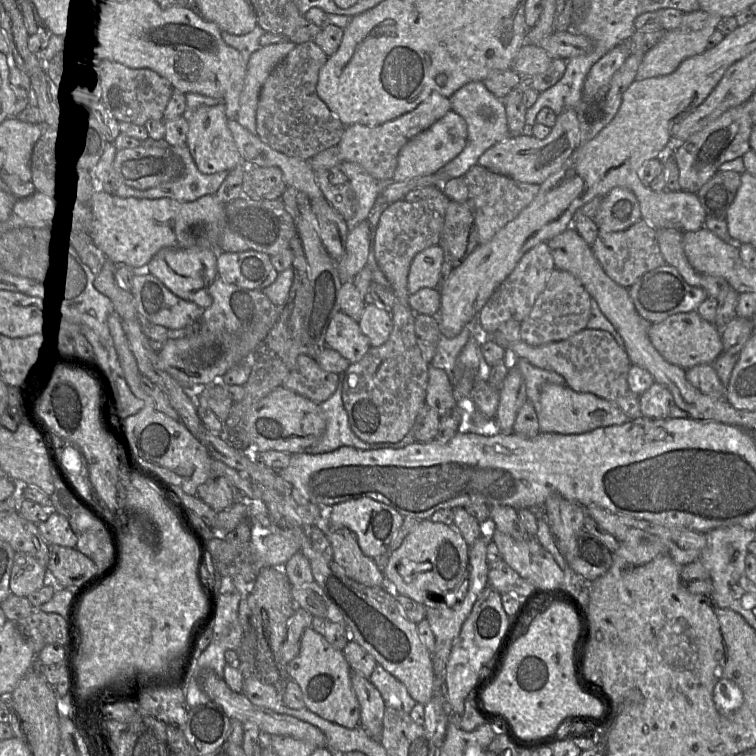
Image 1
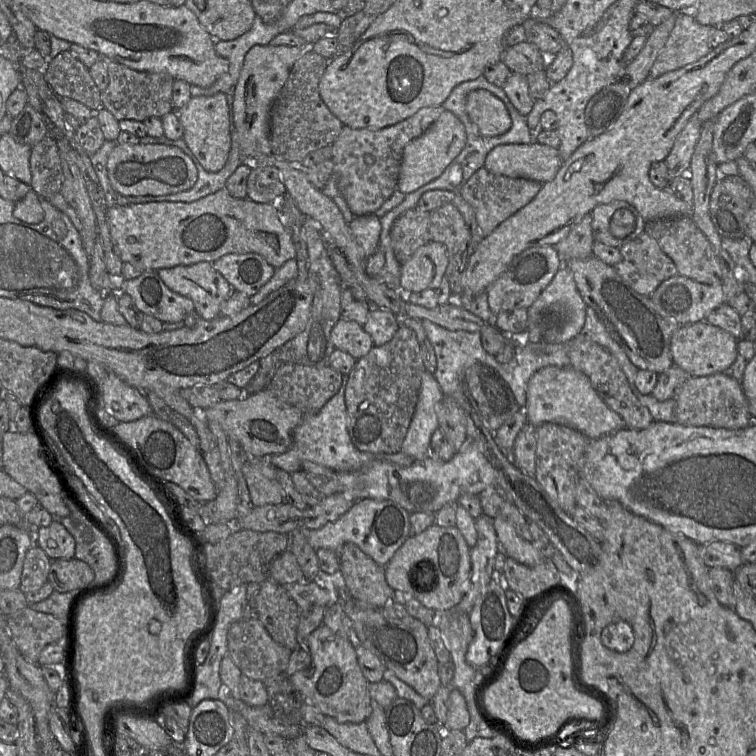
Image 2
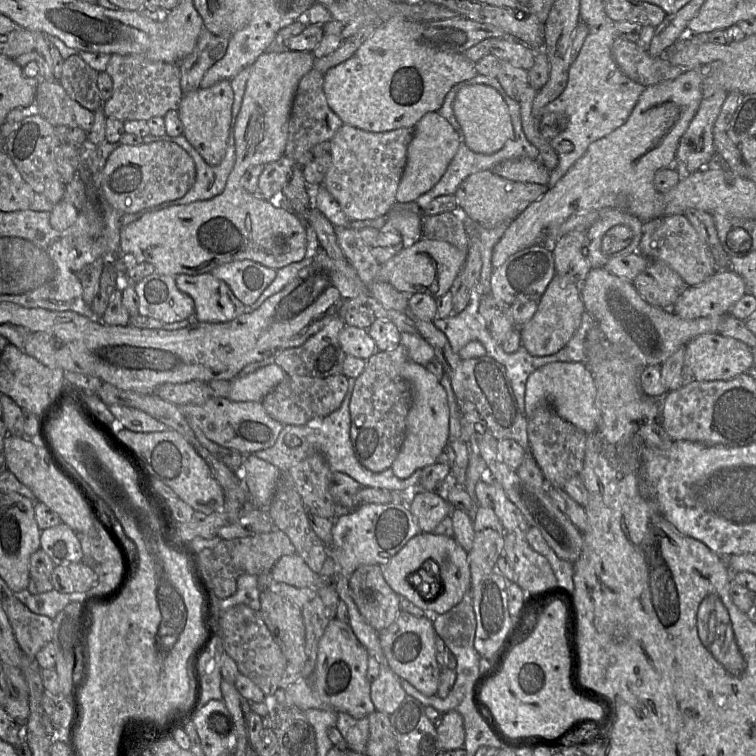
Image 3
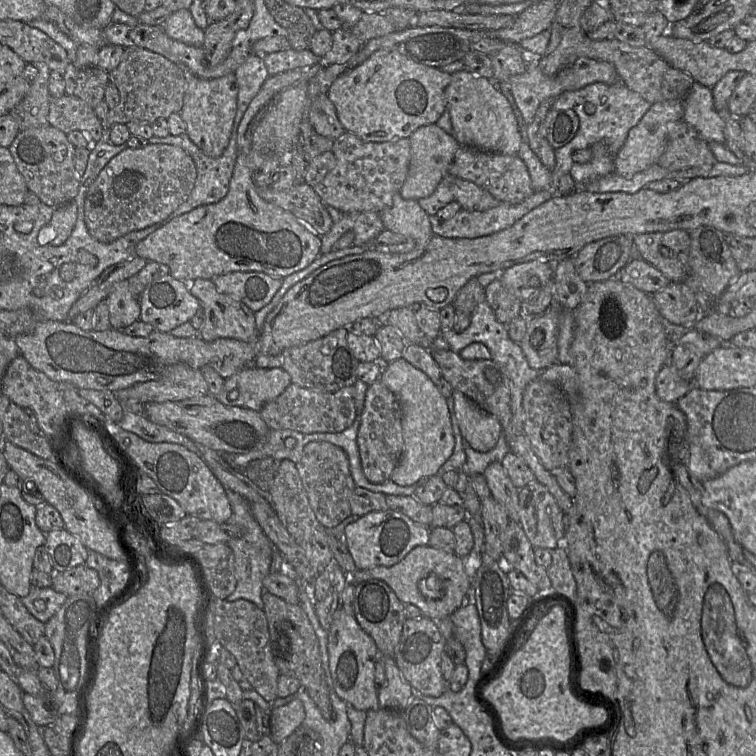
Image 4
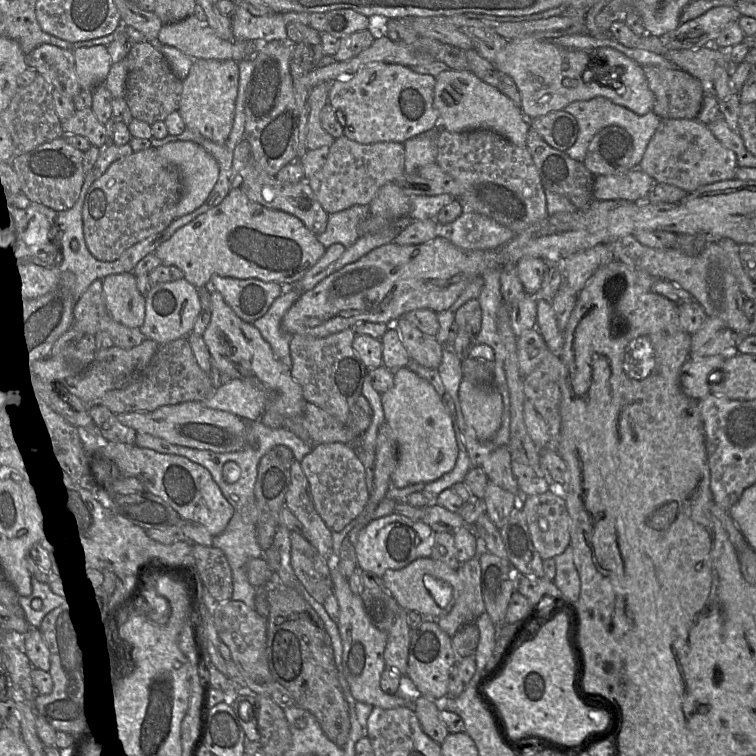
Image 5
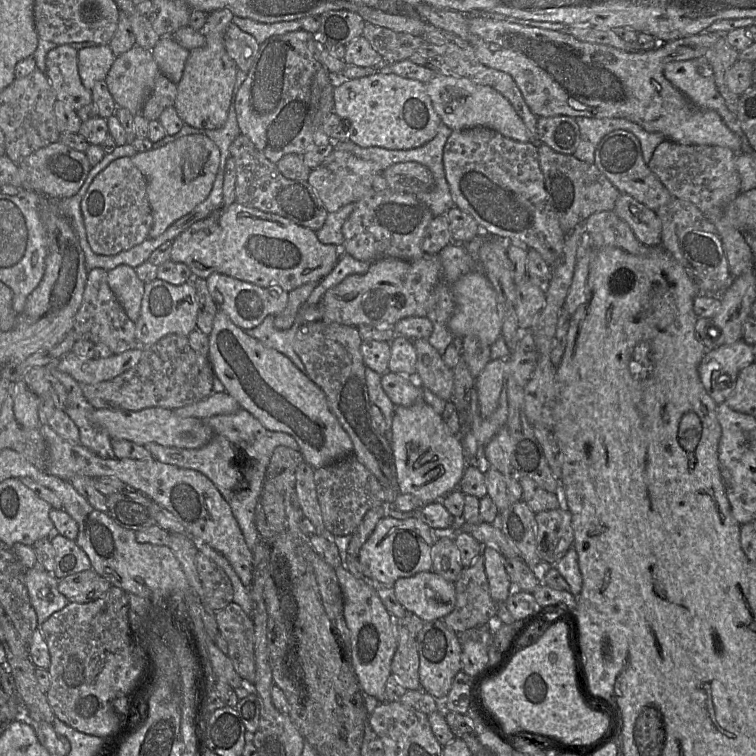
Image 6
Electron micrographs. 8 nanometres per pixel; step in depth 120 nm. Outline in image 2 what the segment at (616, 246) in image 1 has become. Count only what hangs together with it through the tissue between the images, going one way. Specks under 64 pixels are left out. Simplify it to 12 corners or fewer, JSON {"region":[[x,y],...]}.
{"region":[[646,231],[614,269],[643,296],[679,274]]}

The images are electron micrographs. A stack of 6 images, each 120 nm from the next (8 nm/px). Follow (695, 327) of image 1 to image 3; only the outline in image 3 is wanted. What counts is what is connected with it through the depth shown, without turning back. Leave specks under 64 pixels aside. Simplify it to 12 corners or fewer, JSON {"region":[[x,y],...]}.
{"region":[[720,333],[685,345],[686,364],[698,381],[748,373],[752,348]]}

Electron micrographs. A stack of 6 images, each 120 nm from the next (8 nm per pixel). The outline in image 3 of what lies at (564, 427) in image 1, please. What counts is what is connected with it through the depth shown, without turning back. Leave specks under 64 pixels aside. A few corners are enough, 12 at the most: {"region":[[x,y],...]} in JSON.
{"region":[[582,362],[528,377],[525,416],[543,405],[586,435],[600,423],[596,384]]}

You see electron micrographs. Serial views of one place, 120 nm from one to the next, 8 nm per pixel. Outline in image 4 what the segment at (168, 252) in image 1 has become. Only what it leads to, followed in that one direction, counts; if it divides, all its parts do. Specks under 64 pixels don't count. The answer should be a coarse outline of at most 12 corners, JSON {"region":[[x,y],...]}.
{"region":[[210,279],[189,290],[199,300],[205,341],[255,342],[255,312]]}

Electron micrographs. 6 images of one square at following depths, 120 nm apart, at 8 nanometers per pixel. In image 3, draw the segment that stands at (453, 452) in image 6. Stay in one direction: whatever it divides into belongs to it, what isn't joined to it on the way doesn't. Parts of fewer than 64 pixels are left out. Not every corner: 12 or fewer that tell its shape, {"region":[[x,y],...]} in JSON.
{"region":[[408,359],[413,400],[391,468],[405,479],[437,462],[449,443],[445,389]]}

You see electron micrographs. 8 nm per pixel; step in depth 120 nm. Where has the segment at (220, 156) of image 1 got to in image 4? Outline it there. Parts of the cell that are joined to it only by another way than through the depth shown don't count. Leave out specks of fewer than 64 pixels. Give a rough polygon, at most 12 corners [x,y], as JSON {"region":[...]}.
{"region":[[235,73],[187,74],[179,113],[190,140],[218,158],[237,111]]}

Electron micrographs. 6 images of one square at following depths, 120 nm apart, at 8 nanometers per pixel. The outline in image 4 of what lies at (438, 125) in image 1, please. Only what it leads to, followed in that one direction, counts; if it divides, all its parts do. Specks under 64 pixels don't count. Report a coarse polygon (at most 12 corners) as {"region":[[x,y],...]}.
{"region":[[435,123],[409,138],[400,195],[430,196],[460,144]]}

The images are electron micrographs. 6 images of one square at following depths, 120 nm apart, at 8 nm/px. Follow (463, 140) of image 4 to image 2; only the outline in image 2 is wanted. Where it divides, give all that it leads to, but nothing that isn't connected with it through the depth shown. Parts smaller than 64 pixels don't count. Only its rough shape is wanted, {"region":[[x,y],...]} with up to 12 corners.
{"region":[[487,90],[470,92],[466,110],[483,136],[502,135],[512,120]]}

